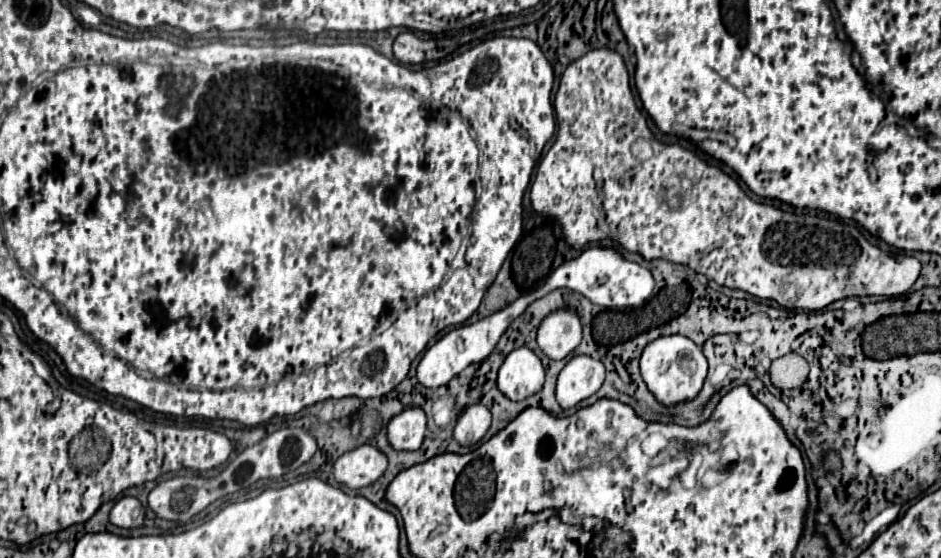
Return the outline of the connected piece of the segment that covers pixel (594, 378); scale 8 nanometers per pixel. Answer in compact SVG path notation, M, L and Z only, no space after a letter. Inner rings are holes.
M587 355L573 357L557 379L557 403L561 409L571 409L579 401L595 395L603 385L603 363Z

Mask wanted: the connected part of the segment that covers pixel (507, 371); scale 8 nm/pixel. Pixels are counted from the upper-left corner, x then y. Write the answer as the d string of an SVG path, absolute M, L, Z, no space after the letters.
M519 347L511 351L505 357L497 377L499 391L511 401L523 401L539 393L543 383L545 369L541 365L541 359L529 347Z

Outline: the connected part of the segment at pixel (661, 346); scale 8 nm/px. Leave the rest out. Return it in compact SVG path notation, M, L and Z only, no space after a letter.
M683 335L659 337L649 343L641 355L641 375L647 383L647 389L655 395L661 405L677 405L693 401L703 389L707 377L707 359L703 351Z

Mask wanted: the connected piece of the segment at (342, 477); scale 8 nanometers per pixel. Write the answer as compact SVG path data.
M357 447L341 455L333 465L333 475L337 483L351 489L361 489L373 485L387 469L387 457L377 447Z

